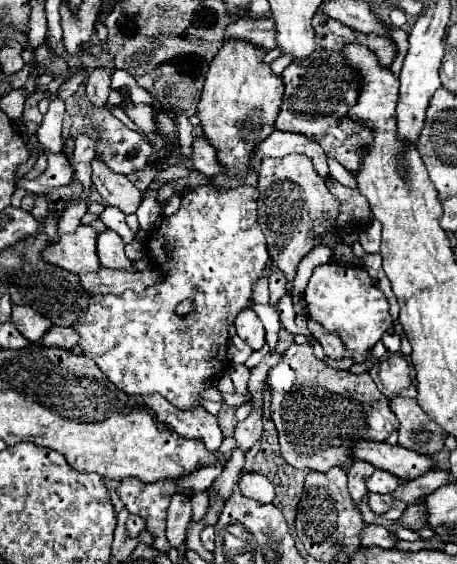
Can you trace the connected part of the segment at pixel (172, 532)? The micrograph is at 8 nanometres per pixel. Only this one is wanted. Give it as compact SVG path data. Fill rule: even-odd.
M174 493L172 503L168 507L168 517L166 517L166 537L168 537L170 545L178 547L184 541L190 517L192 517L190 497L186 497L182 493Z

